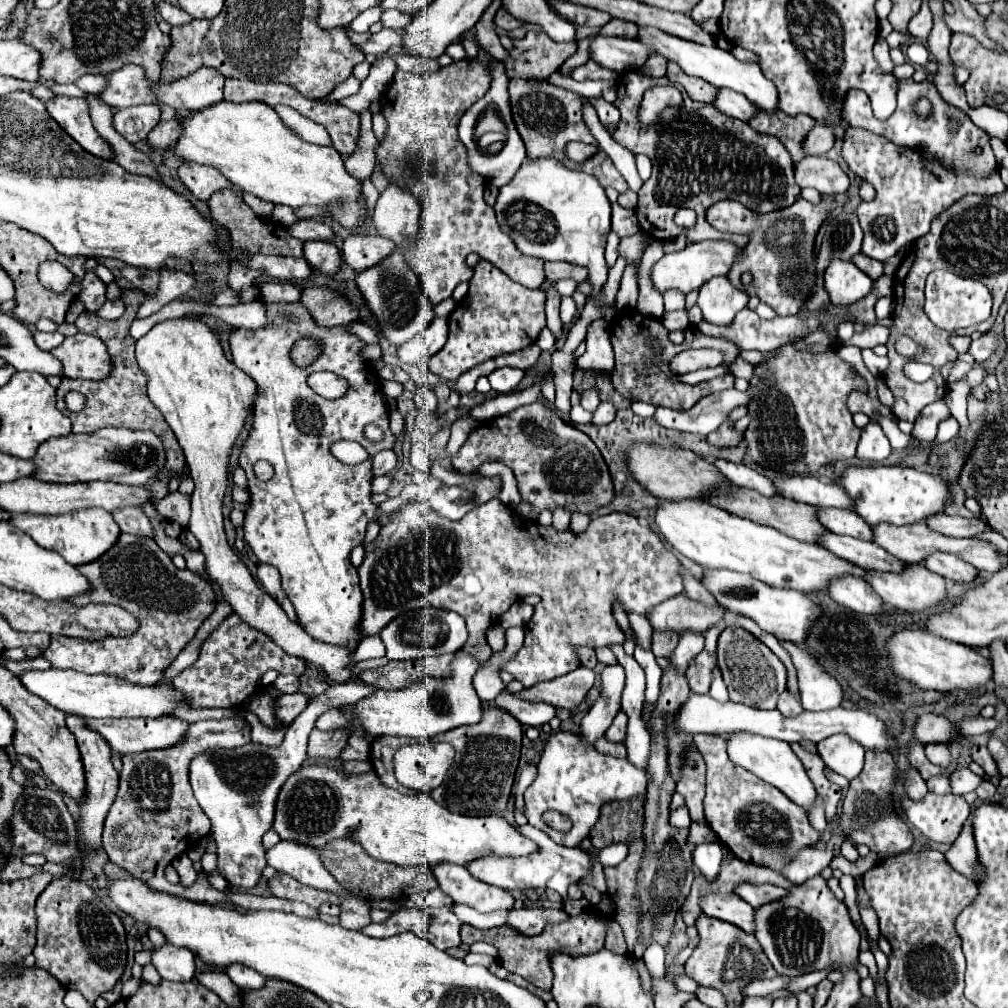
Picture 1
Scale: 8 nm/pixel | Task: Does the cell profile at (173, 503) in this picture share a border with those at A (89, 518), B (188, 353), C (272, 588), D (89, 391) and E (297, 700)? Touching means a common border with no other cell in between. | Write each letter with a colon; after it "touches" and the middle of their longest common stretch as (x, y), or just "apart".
A: apart
B: touches (190, 511)
C: apart
D: touches (184, 493)
E: apart

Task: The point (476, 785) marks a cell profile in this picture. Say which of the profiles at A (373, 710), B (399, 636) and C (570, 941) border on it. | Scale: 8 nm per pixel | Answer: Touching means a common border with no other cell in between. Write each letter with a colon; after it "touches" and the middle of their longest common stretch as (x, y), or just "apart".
A: touches (464, 725)
B: apart
C: apart

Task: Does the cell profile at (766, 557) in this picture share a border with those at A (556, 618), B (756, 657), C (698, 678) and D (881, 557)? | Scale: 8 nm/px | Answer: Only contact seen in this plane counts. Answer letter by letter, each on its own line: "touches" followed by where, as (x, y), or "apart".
A: touches (671, 549)
B: apart
C: apart
D: touches (838, 557)

